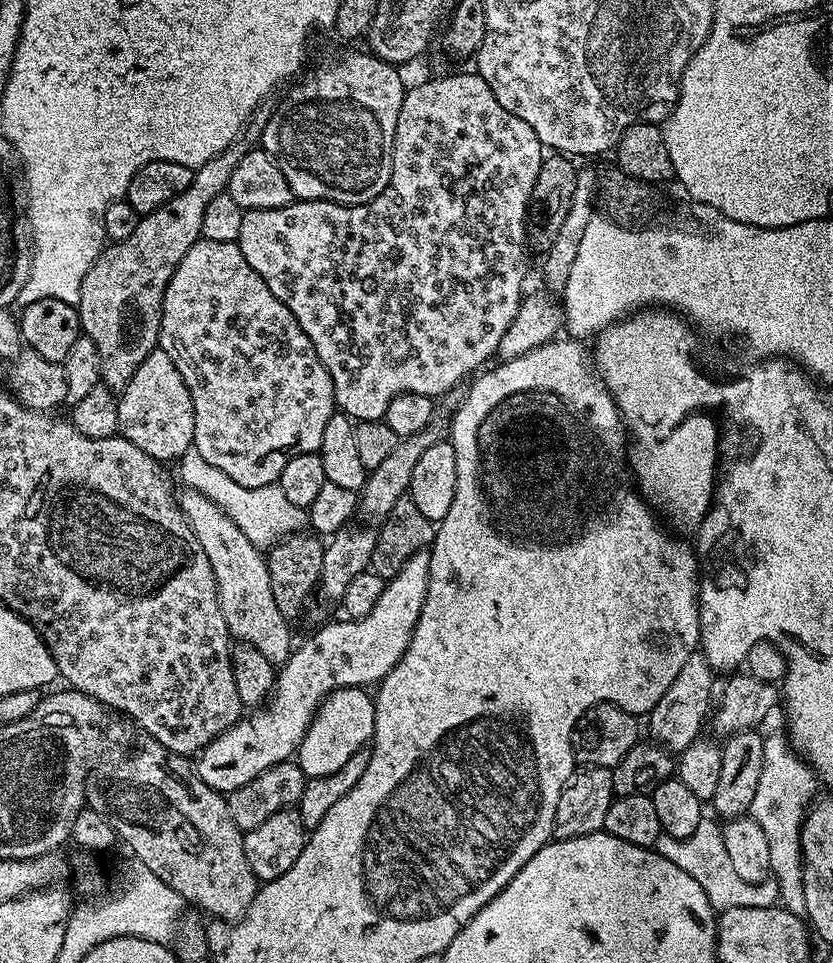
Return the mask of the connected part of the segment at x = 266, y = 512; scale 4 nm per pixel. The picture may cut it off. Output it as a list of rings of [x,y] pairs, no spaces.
[[[195,446],[188,448],[186,454],[180,457],[178,467],[180,467],[180,476],[184,479],[183,487],[193,488],[206,494],[206,498],[213,500],[231,518],[234,526],[238,526],[242,530],[242,534],[246,534],[246,538],[250,538],[250,542],[254,542],[261,550],[271,548],[285,536],[290,536],[305,527],[305,509],[294,506],[294,502],[289,502],[286,494],[282,494],[279,483],[257,488],[238,486],[238,482],[234,482],[234,478],[222,474],[222,470],[218,470],[218,466],[210,466],[210,462],[206,462],[206,458],[202,458],[202,454],[198,454]]]

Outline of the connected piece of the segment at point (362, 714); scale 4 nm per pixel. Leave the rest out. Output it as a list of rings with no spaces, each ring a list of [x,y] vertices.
[[[339,688],[328,693],[328,697],[321,702],[316,717],[306,730],[306,738],[301,742],[294,757],[295,763],[299,764],[306,774],[324,776],[328,772],[338,770],[371,741],[376,702],[366,693],[364,688]]]

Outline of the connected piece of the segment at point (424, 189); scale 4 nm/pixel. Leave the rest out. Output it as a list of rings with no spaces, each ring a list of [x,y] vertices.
[[[475,71],[456,72],[453,76],[440,76],[437,80],[428,80],[425,84],[416,84],[407,89],[402,102],[402,110],[398,110],[398,122],[394,130],[394,146],[392,147],[392,177],[386,186],[386,190],[382,190],[382,194],[378,194],[370,202],[365,204],[335,204],[329,200],[296,200],[287,204],[285,208],[253,208],[245,211],[242,218],[242,230],[240,231],[240,239],[238,241],[242,254],[246,258],[246,262],[250,262],[250,266],[262,278],[262,282],[266,282],[266,286],[270,286],[270,294],[274,294],[274,298],[278,298],[278,302],[282,302],[286,306],[286,310],[290,310],[290,314],[294,314],[294,318],[298,322],[298,326],[302,326],[302,330],[306,334],[306,338],[310,338],[310,342],[314,346],[314,350],[318,354],[318,358],[322,362],[322,366],[326,366],[326,370],[330,374],[330,378],[334,382],[334,398],[336,399],[336,407],[344,415],[352,417],[353,421],[357,420],[383,420],[386,410],[390,406],[390,402],[394,402],[394,398],[398,398],[398,394],[409,392],[410,394],[422,394],[433,398],[443,397],[457,387],[456,383],[464,379],[466,376],[471,377],[477,370],[483,369],[489,363],[488,359],[495,357],[499,350],[499,342],[502,336],[509,329],[510,324],[514,320],[514,316],[518,314],[520,302],[526,295],[524,289],[524,279],[528,276],[528,240],[530,244],[530,232],[524,229],[524,215],[528,212],[528,199],[533,199],[534,193],[537,191],[536,179],[538,178],[538,170],[542,166],[546,155],[546,149],[540,143],[538,134],[534,134],[534,130],[530,130],[530,126],[526,126],[526,122],[522,122],[522,118],[518,118],[518,114],[510,114],[510,110],[506,110],[506,106],[502,106],[502,102],[498,102],[498,98],[494,98],[494,90],[490,90],[490,86]]]

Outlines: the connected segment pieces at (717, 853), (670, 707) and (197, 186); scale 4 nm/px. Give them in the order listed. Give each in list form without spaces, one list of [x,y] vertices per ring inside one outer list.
[[[705,818],[698,822],[698,830],[690,834],[690,838],[674,838],[661,835],[655,846],[655,851],[662,854],[662,858],[674,862],[681,870],[686,870],[702,890],[706,890],[706,898],[710,898],[713,908],[723,910],[737,908],[738,906],[750,906],[751,908],[771,908],[780,899],[780,892],[776,888],[775,879],[763,880],[761,884],[745,882],[734,871],[730,863],[730,857],[726,855],[726,842],[722,842],[722,828],[715,819]]]
[[[693,654],[686,658],[686,666],[678,670],[678,678],[670,682],[670,690],[662,694],[662,698],[647,713],[648,728],[652,731],[651,739],[665,747],[673,754],[684,752],[701,735],[700,727],[705,727],[710,716],[708,699],[712,696],[712,667],[706,662],[702,654]]]
[[[238,138],[222,154],[210,158],[202,167],[195,169],[190,186],[178,194],[178,198],[170,198],[166,206],[154,210],[148,216],[141,216],[138,227],[130,238],[109,243],[104,251],[90,266],[86,278],[80,287],[80,326],[83,335],[88,336],[98,346],[100,359],[100,379],[102,383],[113,390],[123,390],[134,378],[134,370],[146,362],[146,354],[150,354],[160,343],[160,319],[162,318],[162,302],[166,294],[166,286],[178,270],[182,258],[186,258],[186,250],[194,246],[201,239],[202,214],[206,214],[206,206],[212,199],[218,198],[230,182],[230,174],[234,174],[234,166],[242,162],[244,155],[250,151],[250,144],[244,138]]]

